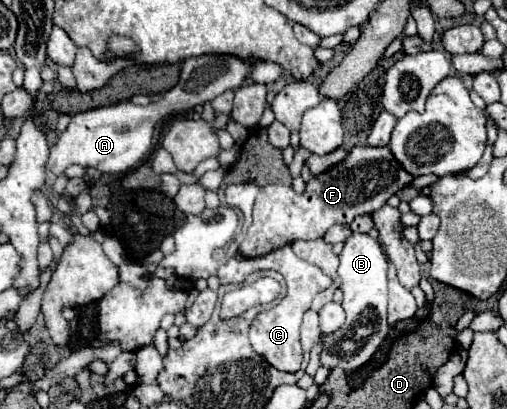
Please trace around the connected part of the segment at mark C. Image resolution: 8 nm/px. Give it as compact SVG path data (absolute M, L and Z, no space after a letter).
M285 245L281 249L271 251L269 255L259 257L259 269L261 267L275 269L275 271L279 271L285 277L285 281L287 281L287 295L273 309L261 311L255 317L255 321L251 323L251 329L249 329L251 345L253 345L255 353L259 353L271 367L275 367L279 371L297 371L301 367L301 361L303 361L303 351L301 351L301 343L299 343L299 325L301 325L303 313L311 307L313 297L319 291L327 289L333 281L331 281L331 277L327 277L315 265L309 265L303 259L299 259L291 251L291 245Z

